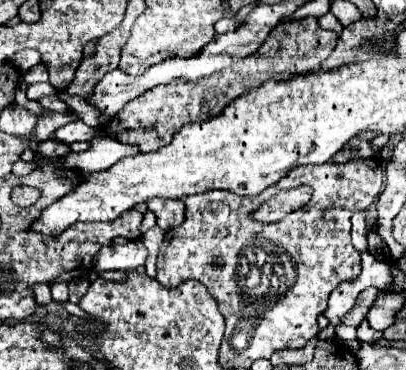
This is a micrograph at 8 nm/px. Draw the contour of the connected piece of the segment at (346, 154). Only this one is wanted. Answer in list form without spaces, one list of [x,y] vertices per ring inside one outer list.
[[[353,138],[349,140],[349,144],[345,144],[345,148],[335,154],[330,161],[338,164],[343,164],[345,160],[351,160],[351,158],[377,158],[379,150],[373,150],[369,146],[369,142],[361,142],[359,138]]]

